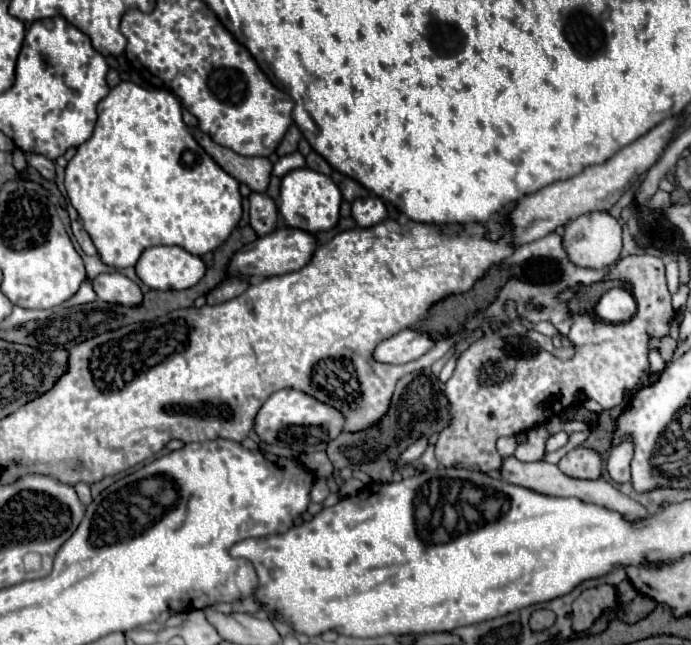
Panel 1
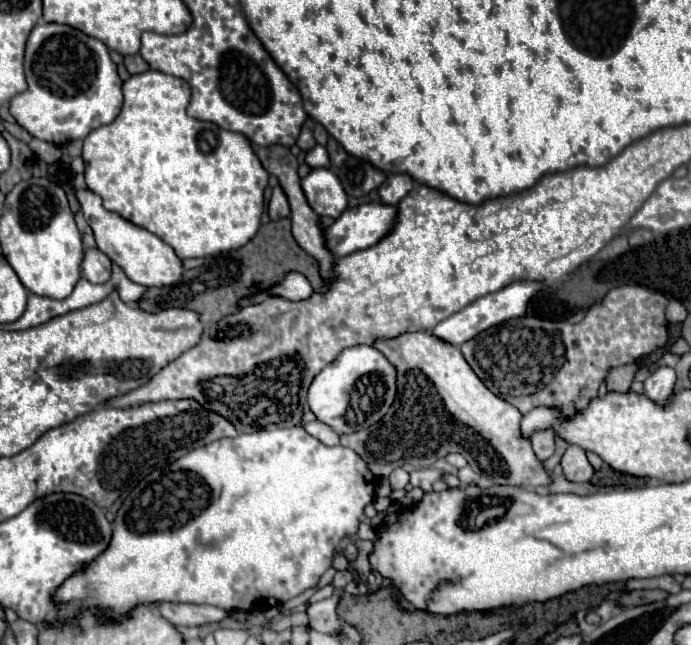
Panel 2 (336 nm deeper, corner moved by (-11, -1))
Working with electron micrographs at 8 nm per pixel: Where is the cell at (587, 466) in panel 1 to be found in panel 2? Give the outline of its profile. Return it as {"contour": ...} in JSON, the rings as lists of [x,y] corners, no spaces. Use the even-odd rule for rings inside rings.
{"contour":[[[569,445],[561,459],[563,475],[573,483],[587,483],[593,475],[593,467],[585,457],[585,451],[577,445]]]}

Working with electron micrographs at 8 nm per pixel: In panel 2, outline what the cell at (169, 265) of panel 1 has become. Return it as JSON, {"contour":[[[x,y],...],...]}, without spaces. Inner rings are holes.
{"contour":[[[89,189],[77,191],[77,199],[81,203],[81,211],[83,211],[87,223],[93,229],[93,235],[95,235],[95,241],[97,241],[97,249],[107,253],[107,257],[115,265],[119,265],[123,269],[123,273],[133,283],[139,283],[139,285],[145,285],[145,287],[163,287],[163,285],[177,283],[181,279],[183,263],[165,241],[161,241],[151,231],[147,231],[147,229],[123,219],[121,215],[117,215],[113,211],[107,211],[103,207],[101,197],[95,195]]]}

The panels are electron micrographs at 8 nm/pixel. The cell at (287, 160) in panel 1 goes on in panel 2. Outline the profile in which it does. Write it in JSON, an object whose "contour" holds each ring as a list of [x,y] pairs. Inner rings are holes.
{"contour":[[[315,145],[309,153],[307,153],[307,157],[305,157],[305,161],[311,165],[311,167],[331,167],[331,161],[329,161],[329,155],[327,155],[327,149],[323,147],[323,145]]]}

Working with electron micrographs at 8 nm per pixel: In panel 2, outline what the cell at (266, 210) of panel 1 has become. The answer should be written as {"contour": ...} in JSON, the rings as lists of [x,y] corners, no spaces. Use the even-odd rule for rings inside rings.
{"contour":[[[281,187],[273,189],[273,197],[269,201],[269,217],[271,217],[271,221],[289,217],[289,203],[287,203],[287,197]]]}

